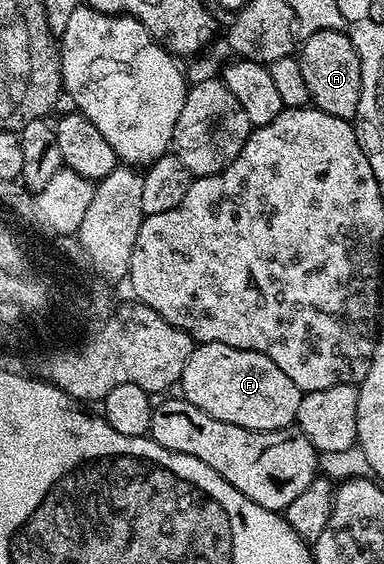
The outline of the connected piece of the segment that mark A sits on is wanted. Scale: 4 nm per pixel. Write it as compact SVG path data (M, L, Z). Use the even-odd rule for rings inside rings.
M321 30L310 33L297 52L301 75L309 90L311 104L333 118L354 121L361 102L361 62L359 51L346 31ZM303 48L303 49L302 49Z

